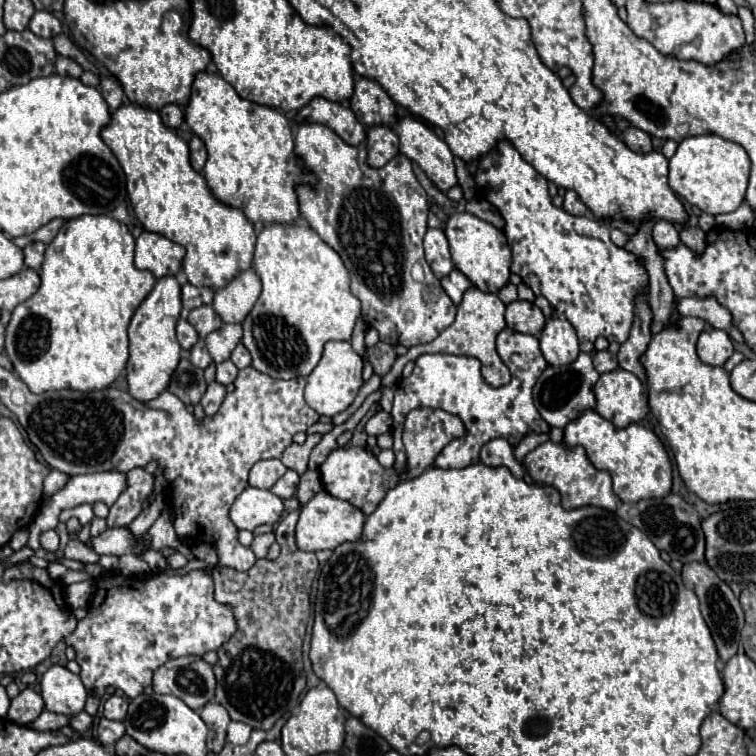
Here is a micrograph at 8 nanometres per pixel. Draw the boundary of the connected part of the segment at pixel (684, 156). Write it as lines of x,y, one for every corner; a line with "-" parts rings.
715,134
689,136
679,142
675,156
669,160
669,186
675,194
683,196
701,212
707,212
711,216
729,214
735,212
745,200
749,166
749,156
739,144
723,140

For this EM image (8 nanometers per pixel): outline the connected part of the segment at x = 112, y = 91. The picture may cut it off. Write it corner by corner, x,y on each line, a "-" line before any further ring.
101,76
101,84
99,84
99,90
101,90
101,96
105,98
105,102
109,104
111,110
119,108
121,106
121,98
123,98
123,90
119,86
119,82
111,76

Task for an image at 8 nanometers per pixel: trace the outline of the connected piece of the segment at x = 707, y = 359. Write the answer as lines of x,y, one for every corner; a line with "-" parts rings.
707,328
705,332
701,332
699,342
697,342
697,354
705,364
723,366
731,358
733,352
735,352
733,340
729,338
725,330

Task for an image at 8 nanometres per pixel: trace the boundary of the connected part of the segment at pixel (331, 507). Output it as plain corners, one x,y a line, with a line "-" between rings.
327,492
315,494
299,512
299,522
295,528
295,540
297,548
305,552
317,552
317,550
333,550
343,542
353,542
361,538
365,516
361,510
351,506
345,500
333,498

